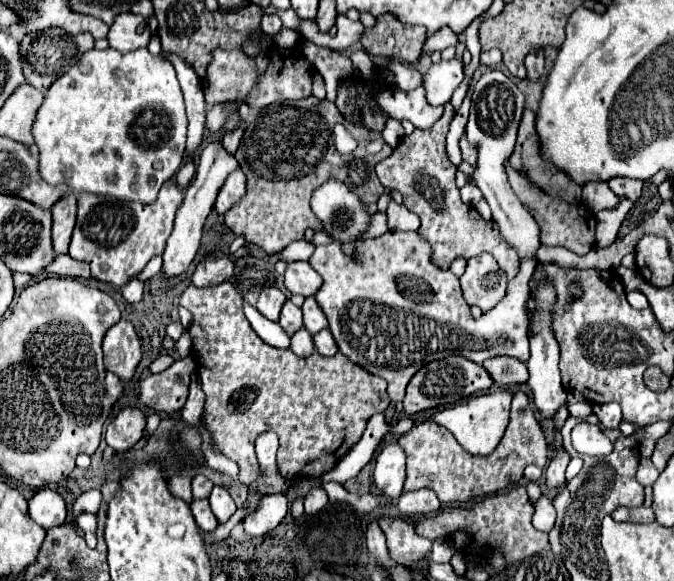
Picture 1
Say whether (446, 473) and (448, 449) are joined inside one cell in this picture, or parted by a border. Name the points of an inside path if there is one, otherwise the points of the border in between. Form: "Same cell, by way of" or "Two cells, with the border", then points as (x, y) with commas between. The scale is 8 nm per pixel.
Same cell, by way of (448, 461)

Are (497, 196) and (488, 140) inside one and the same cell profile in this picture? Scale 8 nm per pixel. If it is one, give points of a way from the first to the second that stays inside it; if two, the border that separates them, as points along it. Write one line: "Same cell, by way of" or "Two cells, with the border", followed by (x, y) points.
Same cell, by way of (487, 168)

